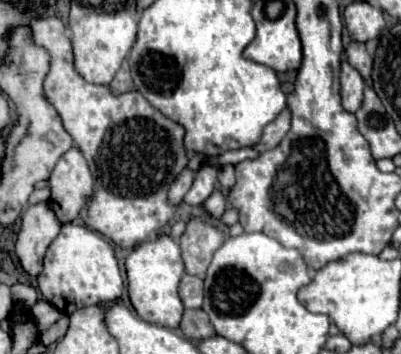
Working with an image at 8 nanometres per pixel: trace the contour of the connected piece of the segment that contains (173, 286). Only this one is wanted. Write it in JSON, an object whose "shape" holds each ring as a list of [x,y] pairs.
{"shape":[[[160,234],[156,240],[146,240],[138,248],[134,248],[126,258],[126,274],[128,274],[128,294],[130,302],[136,308],[138,316],[146,322],[178,328],[184,306],[178,296],[178,284],[184,274],[184,262],[180,256],[180,246],[172,236]]]}

